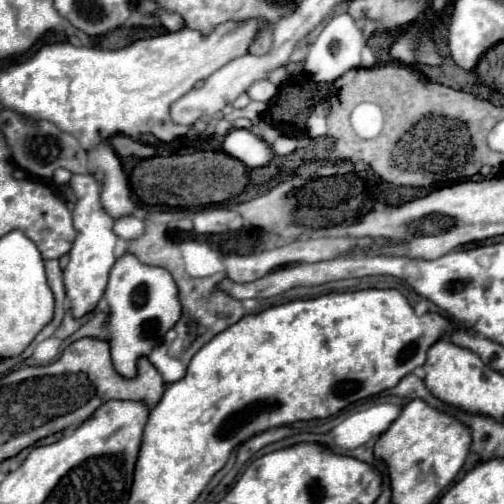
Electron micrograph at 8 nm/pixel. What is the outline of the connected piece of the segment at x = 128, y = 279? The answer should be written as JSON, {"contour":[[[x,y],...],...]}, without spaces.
{"contour":[[[124,253],[116,259],[110,271],[110,281],[104,293],[110,307],[108,317],[108,341],[112,347],[112,361],[120,375],[134,377],[136,361],[156,349],[166,331],[180,319],[178,289],[172,275],[160,267],[142,265],[132,253]]]}

